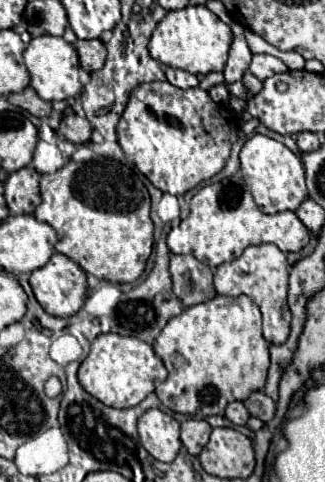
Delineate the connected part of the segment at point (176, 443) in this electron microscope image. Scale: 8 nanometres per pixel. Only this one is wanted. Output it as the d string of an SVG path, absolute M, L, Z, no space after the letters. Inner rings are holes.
M149 409L139 417L137 429L141 445L151 457L163 463L171 463L177 457L177 451L181 449L179 423L171 415L159 409Z

